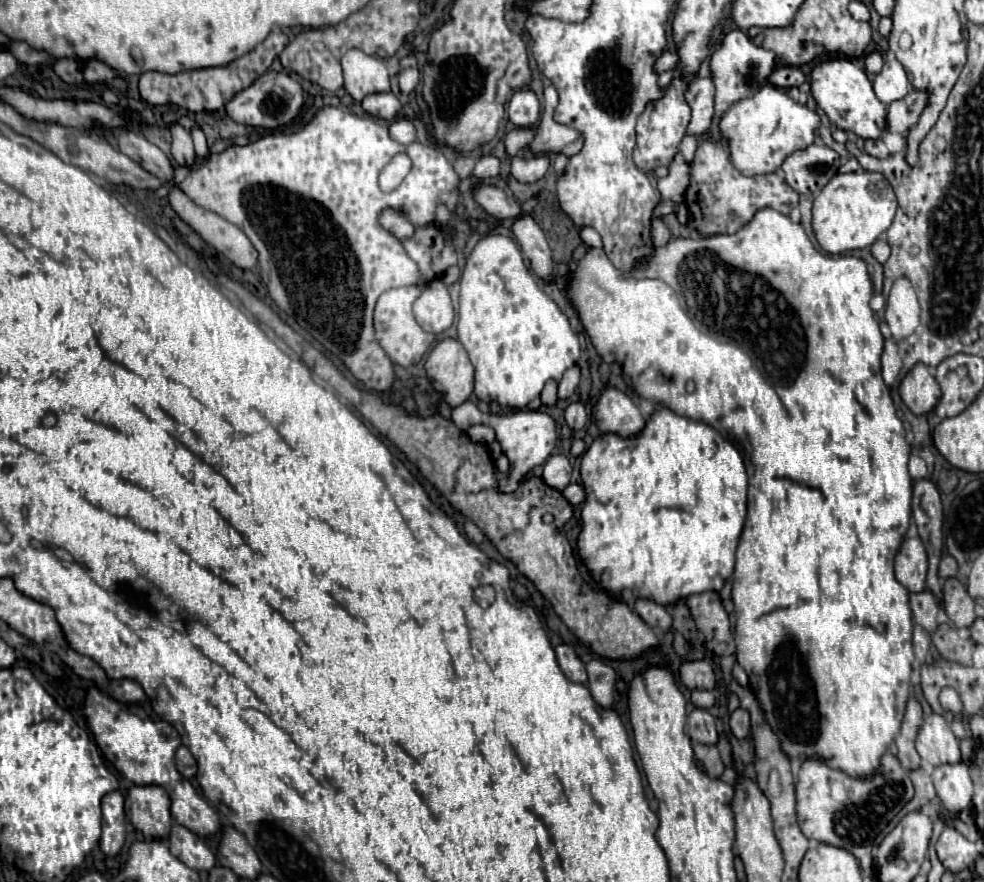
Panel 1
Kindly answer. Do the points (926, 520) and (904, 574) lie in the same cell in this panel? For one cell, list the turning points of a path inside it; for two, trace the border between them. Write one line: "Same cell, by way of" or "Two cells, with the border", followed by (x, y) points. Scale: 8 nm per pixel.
Two cells, with the border (918, 537), (921, 539), (921, 542), (923, 542), (923, 544), (925, 545), (928, 554), (928, 572), (926, 577), (927, 589)

